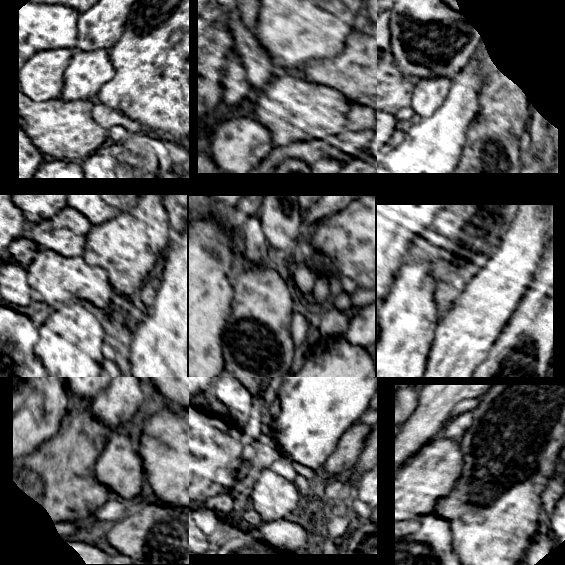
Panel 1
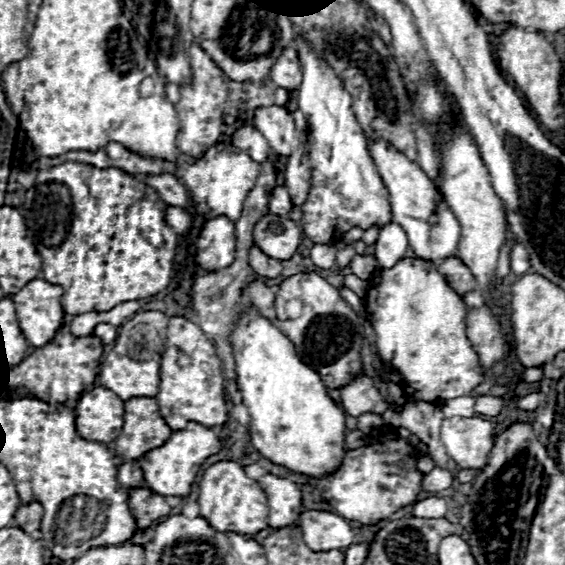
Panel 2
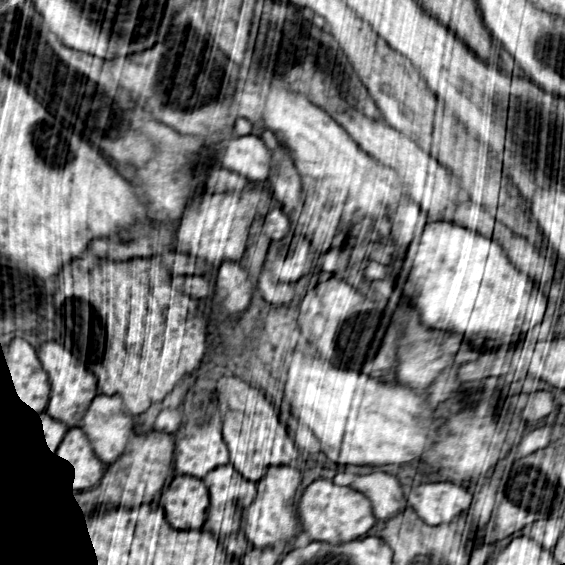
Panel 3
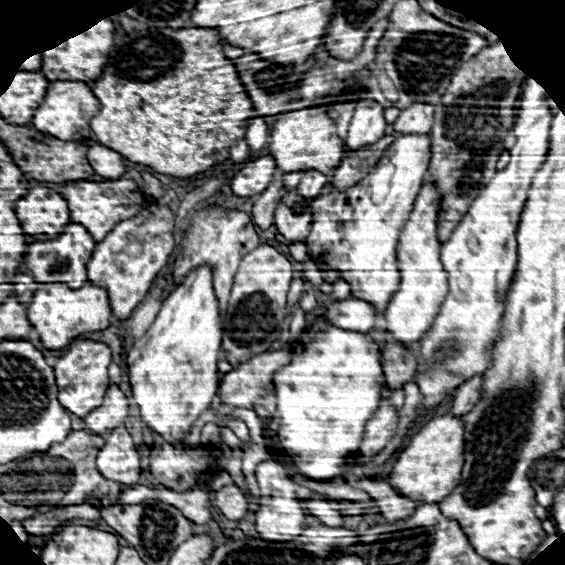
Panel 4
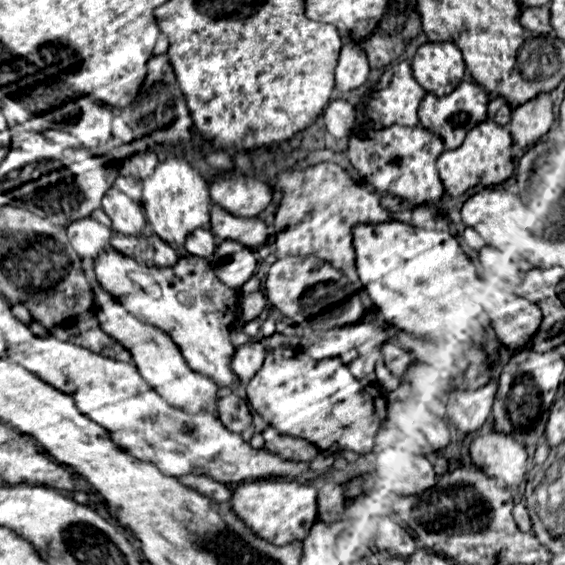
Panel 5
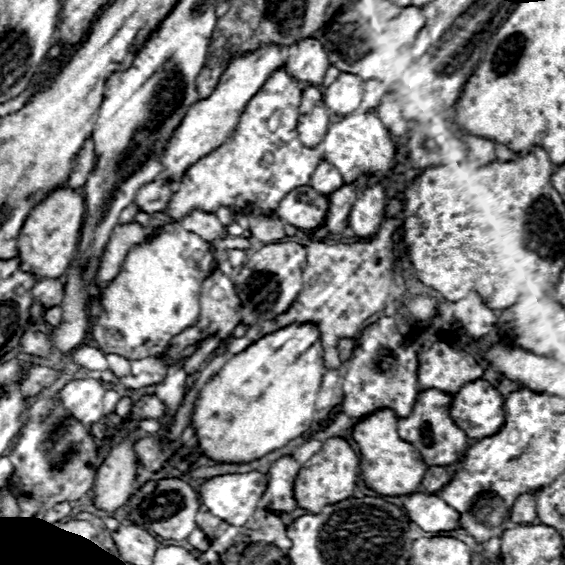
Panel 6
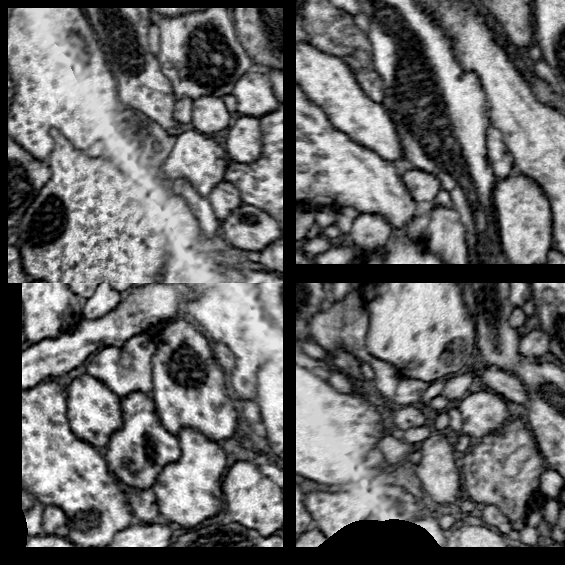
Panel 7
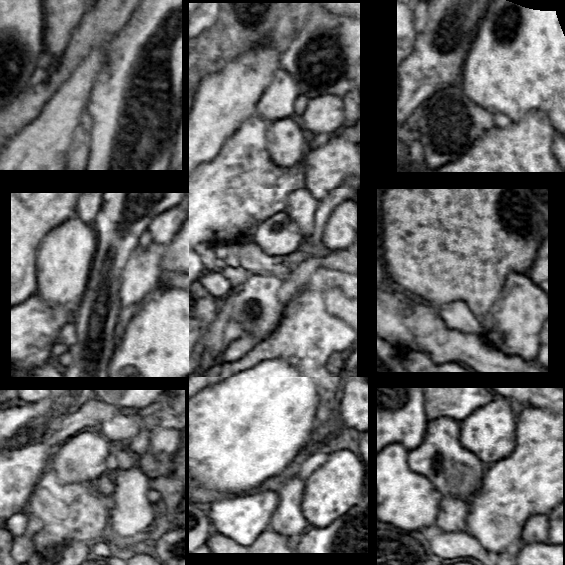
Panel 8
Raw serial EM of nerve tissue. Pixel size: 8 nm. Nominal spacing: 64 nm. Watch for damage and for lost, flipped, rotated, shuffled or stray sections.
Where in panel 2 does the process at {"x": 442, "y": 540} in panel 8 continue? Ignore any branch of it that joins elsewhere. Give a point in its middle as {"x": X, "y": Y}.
{"x": 146, "y": 507}

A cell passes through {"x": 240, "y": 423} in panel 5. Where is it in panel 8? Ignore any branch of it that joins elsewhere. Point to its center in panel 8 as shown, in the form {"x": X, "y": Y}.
{"x": 165, "y": 226}

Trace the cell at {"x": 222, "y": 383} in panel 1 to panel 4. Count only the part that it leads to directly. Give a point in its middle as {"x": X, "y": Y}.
{"x": 249, "y": 386}

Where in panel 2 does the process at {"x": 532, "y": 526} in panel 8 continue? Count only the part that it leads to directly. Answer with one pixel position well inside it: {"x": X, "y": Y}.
{"x": 29, "y": 517}

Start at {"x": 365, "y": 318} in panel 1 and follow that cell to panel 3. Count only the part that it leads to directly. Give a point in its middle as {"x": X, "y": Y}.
{"x": 408, "y": 222}

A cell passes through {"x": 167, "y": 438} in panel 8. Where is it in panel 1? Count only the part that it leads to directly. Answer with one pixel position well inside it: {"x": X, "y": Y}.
{"x": 224, "y": 503}

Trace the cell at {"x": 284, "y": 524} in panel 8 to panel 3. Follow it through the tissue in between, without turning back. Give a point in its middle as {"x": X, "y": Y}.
{"x": 384, "y": 491}

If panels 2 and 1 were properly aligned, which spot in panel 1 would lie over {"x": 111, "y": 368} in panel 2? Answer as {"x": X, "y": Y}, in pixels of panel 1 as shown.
{"x": 98, "y": 162}

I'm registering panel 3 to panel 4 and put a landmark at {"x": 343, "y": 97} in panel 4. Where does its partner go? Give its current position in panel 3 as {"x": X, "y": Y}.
{"x": 199, "y": 173}

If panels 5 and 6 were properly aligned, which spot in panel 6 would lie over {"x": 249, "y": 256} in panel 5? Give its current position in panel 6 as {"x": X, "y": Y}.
{"x": 314, "y": 222}

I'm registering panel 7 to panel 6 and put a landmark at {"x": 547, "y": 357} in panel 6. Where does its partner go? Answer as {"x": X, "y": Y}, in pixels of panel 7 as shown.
{"x": 28, "y": 346}

